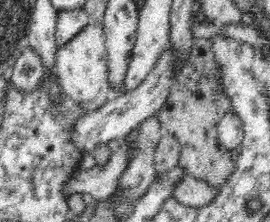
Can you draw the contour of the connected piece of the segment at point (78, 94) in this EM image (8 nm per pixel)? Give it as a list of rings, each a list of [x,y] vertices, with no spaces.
[[[90,22],[77,36],[73,36],[57,50],[55,70],[61,89],[68,98],[79,103],[85,112],[98,109],[113,96],[108,78],[108,53],[105,42],[101,24]]]

